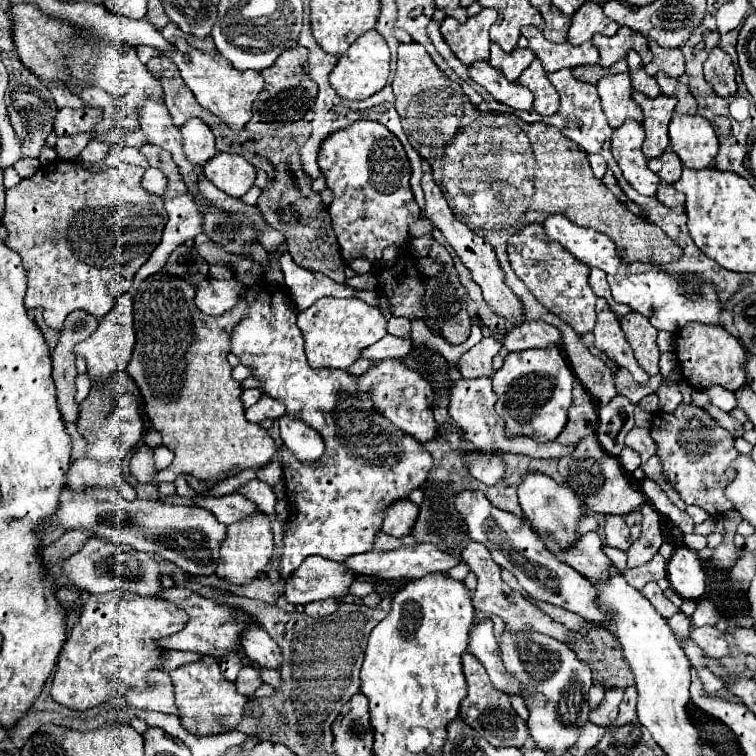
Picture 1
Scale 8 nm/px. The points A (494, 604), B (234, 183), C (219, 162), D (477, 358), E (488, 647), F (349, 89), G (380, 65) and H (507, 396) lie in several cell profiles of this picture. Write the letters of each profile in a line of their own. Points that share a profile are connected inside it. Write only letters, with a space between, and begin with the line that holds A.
A
B C
D
E
F G
H

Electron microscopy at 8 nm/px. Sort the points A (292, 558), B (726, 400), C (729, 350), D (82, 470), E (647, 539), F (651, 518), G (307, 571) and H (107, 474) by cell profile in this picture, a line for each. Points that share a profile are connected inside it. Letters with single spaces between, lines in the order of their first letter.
A
B
C
D H
E F
G

